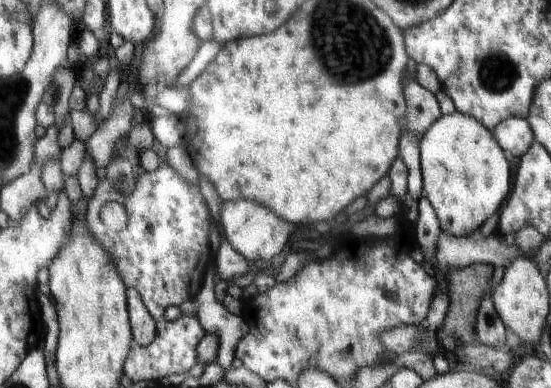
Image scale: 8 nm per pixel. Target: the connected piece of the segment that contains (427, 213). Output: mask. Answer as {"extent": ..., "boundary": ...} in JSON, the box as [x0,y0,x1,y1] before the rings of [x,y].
{"extent":[415,190,442,260],"boundary":[[[422,190],[420,198],[418,200],[418,221],[415,224],[415,239],[416,242],[422,248],[423,256],[427,260],[436,256],[436,242],[438,236],[442,232],[438,218],[436,218],[436,212],[432,210],[428,198],[426,198],[426,192]]]}

